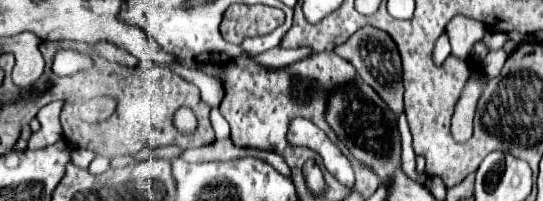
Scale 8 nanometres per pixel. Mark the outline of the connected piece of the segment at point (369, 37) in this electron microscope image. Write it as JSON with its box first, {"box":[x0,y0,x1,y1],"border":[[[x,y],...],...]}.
{"box":[334,25,404,115],"border":[[[366,25],[362,29],[358,29],[344,45],[336,47],[334,51],[356,69],[360,79],[370,83],[370,87],[374,87],[378,91],[378,95],[382,95],[382,99],[386,99],[386,103],[390,105],[394,115],[400,115],[404,111],[404,87],[402,87],[402,67],[400,67],[402,63],[400,63],[396,43],[390,39],[388,33],[384,33],[372,25]]]}

